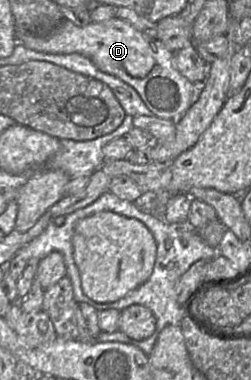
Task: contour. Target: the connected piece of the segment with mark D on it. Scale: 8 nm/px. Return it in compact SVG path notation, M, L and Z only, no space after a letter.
M119 18L91 22L79 27L64 20L50 35L37 37L21 34L17 43L24 47L47 54L78 53L89 58L96 67L114 75L133 87L148 109L157 117L173 122L186 113L197 100L201 85L190 82L174 66L173 52L149 33L139 31L130 23Z

